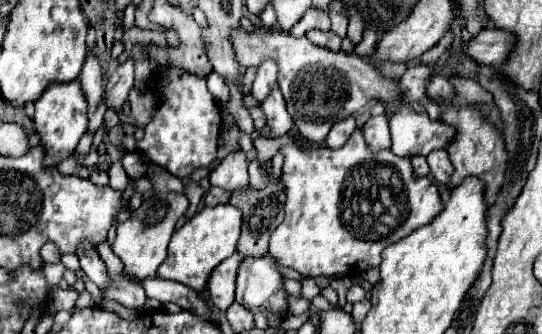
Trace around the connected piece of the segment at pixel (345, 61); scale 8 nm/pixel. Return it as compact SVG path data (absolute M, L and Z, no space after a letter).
M237 26L231 30L231 46L235 50L235 58L241 66L257 66L263 58L275 58L279 64L279 88L283 92L283 98L287 102L287 112L291 114L299 134L303 134L311 142L323 142L329 134L331 126L347 118L351 114L357 114L369 100L379 100L381 104L391 104L393 112L399 112L403 106L407 106L413 112L425 112L423 102L403 102L403 88L399 78L387 78L381 74L377 66L361 58L359 54L351 52L333 52L329 48L317 46L309 42L305 36L295 38L289 32L283 30L265 30L255 28L253 32L247 32L245 28Z

